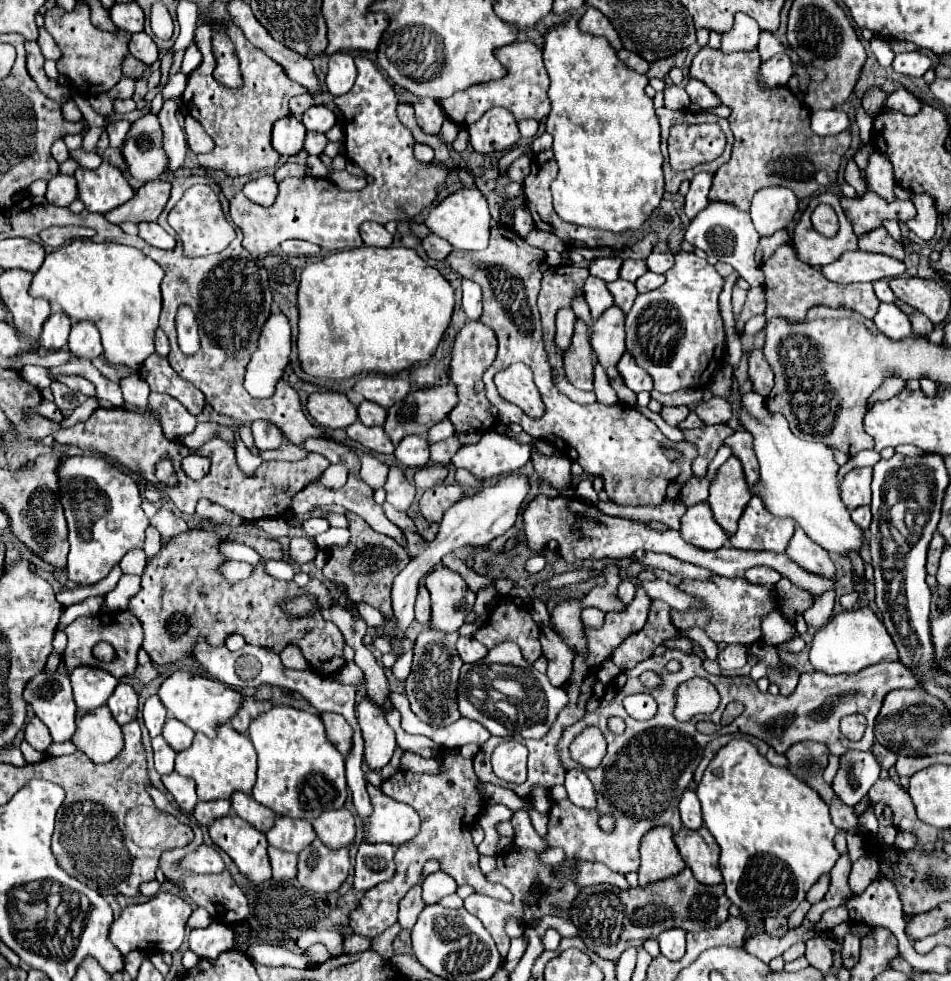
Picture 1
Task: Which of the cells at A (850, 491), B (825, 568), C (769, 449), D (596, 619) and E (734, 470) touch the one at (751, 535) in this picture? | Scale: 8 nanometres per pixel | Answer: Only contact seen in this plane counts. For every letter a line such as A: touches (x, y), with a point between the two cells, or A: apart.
A: apart
B: touches (790, 538)
C: touches (772, 513)
D: apart
E: touches (740, 516)

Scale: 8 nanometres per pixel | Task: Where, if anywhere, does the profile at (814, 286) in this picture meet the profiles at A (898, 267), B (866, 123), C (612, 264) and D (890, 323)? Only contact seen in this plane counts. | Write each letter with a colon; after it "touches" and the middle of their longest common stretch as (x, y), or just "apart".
A: touches (841, 283)
B: apart
C: apart
D: touches (877, 310)

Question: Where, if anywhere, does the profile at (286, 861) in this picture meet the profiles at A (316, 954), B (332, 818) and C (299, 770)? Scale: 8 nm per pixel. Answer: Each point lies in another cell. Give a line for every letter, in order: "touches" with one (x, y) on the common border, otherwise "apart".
A: apart
B: apart
C: apart

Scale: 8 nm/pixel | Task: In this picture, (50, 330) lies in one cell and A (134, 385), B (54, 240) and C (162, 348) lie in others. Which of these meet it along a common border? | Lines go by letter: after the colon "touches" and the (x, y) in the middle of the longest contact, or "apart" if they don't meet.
A: apart
B: apart
C: apart

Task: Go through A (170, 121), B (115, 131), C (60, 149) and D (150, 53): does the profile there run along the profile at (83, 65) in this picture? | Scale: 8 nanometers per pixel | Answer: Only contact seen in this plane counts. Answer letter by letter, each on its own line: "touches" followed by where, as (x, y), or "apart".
A: apart
B: apart
C: apart
D: touches (127, 43)

